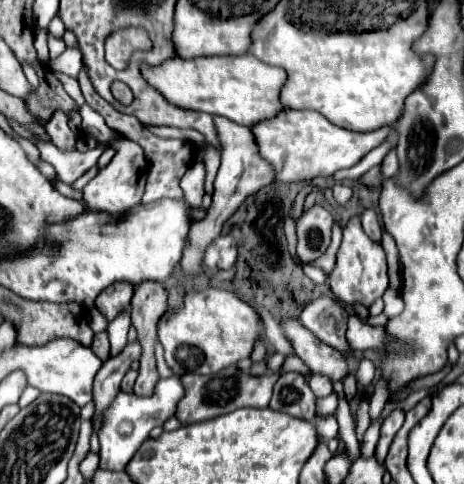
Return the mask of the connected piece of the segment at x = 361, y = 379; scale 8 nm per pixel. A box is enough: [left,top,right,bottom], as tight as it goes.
[356,360,376,388]

